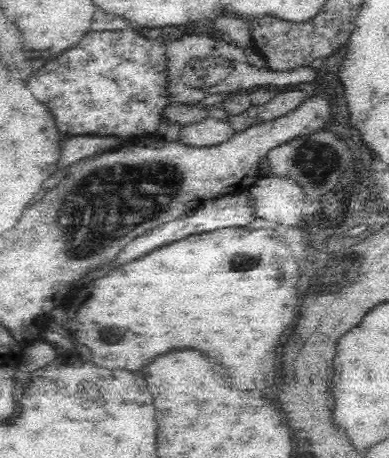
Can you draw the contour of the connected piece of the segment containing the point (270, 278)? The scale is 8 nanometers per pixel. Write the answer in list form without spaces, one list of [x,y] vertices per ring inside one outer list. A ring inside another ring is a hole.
[[[221,228],[209,234],[193,235],[179,242],[171,242],[169,246],[161,246],[133,262],[117,266],[107,276],[95,280],[97,288],[101,288],[101,294],[127,294],[123,296],[127,300],[123,300],[123,304],[91,304],[89,294],[83,306],[79,306],[79,314],[69,314],[67,310],[67,326],[73,330],[73,336],[80,336],[80,345],[91,350],[93,362],[101,368],[133,372],[147,366],[155,356],[167,354],[175,348],[197,348],[201,352],[215,350],[215,358],[219,358],[219,364],[225,364],[229,366],[229,370],[239,372],[231,374],[233,384],[239,386],[239,390],[265,388],[271,378],[275,378],[273,362],[281,332],[293,322],[297,306],[297,282],[303,280],[304,284],[299,264],[303,262],[295,259],[289,244],[273,229]],[[128,331],[132,333],[128,333],[127,337],[132,339],[127,344],[123,336]],[[109,336],[119,344],[109,344]]]

